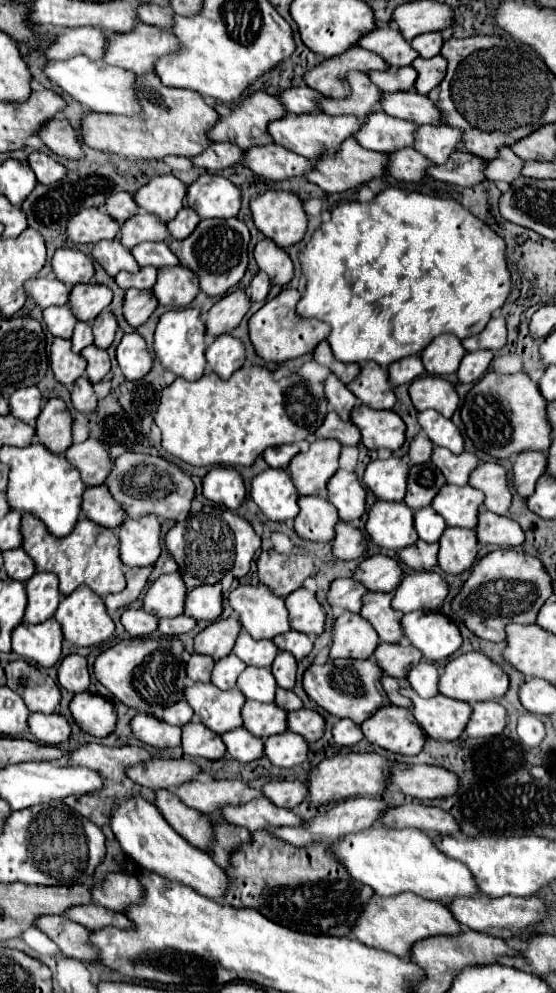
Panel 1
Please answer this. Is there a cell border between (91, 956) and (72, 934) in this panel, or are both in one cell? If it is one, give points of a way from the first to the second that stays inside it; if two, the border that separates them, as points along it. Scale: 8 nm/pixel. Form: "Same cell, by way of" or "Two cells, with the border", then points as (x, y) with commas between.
Same cell, by way of (80, 946)

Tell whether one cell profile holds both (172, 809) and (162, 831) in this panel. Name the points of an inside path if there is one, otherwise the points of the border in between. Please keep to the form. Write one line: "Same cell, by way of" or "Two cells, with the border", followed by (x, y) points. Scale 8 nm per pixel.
Two cells, with the border (155, 804), (161, 815), (167, 820), (167, 823), (183, 839), (186, 839), (197, 849), (210, 852)

